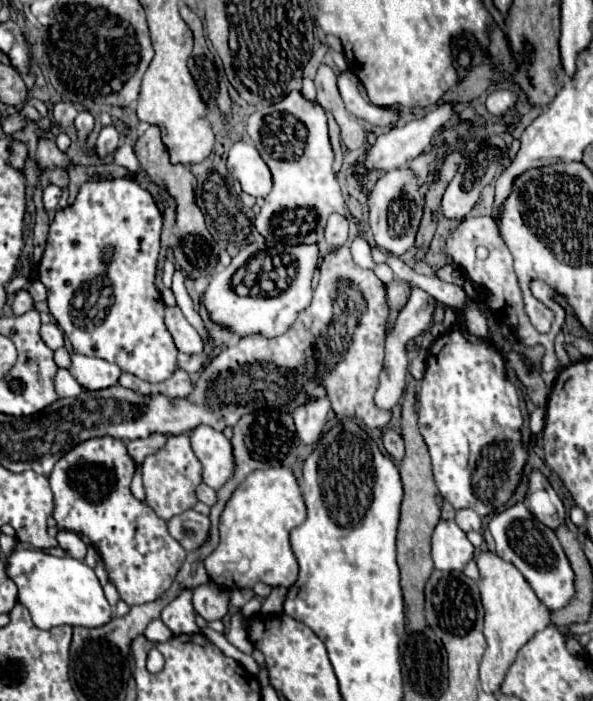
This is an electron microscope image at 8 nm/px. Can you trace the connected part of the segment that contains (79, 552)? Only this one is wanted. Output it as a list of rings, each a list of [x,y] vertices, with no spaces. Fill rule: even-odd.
[[[59,530],[57,532],[57,542],[59,546],[73,558],[77,560],[83,560],[85,558],[85,552],[87,552],[87,546],[85,542],[75,534],[75,532],[69,532],[69,530]]]

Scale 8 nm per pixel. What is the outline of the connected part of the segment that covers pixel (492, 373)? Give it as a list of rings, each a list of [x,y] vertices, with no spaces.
[[[451,332],[447,336],[441,336],[435,340],[435,344],[431,346],[431,356],[427,358],[427,370],[425,370],[425,376],[421,380],[421,392],[419,392],[419,430],[425,438],[425,444],[429,448],[429,454],[431,454],[431,460],[433,460],[433,476],[435,476],[435,484],[441,492],[441,496],[455,508],[471,508],[475,510],[479,516],[487,516],[491,514],[493,510],[501,508],[513,494],[515,486],[519,484],[521,480],[521,470],[525,466],[525,460],[527,460],[527,452],[523,450],[521,446],[521,426],[523,426],[523,416],[521,416],[521,408],[519,408],[519,396],[517,396],[517,390],[513,384],[509,384],[505,380],[505,366],[503,366],[503,358],[501,354],[489,346],[485,340],[477,338],[477,336],[469,336],[465,332],[455,332],[459,340],[449,340]]]

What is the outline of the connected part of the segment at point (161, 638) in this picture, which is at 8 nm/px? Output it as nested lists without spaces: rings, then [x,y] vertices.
[[[153,620],[149,624],[149,628],[145,630],[145,638],[153,644],[159,644],[159,642],[167,642],[171,638],[171,632],[169,632],[169,628],[165,628],[165,624],[161,620]]]

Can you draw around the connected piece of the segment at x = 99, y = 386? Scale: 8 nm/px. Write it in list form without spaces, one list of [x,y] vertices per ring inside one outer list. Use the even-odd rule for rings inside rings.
[[[77,352],[71,354],[69,372],[85,390],[103,390],[115,386],[121,376],[121,368],[117,364]]]

